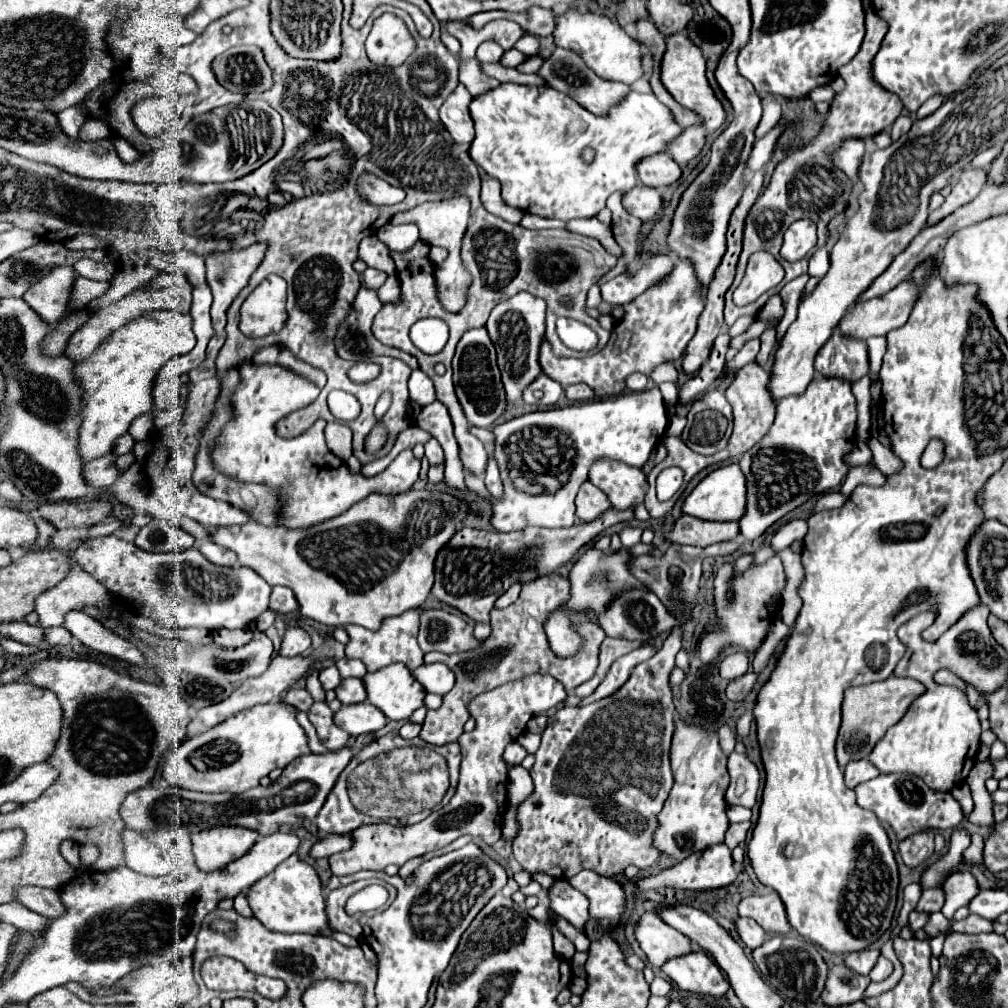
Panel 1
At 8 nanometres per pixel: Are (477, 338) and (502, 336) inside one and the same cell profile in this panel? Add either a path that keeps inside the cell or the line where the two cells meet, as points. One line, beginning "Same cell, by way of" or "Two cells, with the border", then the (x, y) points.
Two cells, with the border (486, 327), (489, 336), (491, 337), (491, 340), (493, 341), (493, 344), (496, 348), (497, 364), (501, 373), (501, 380), (506, 394), (507, 407)

